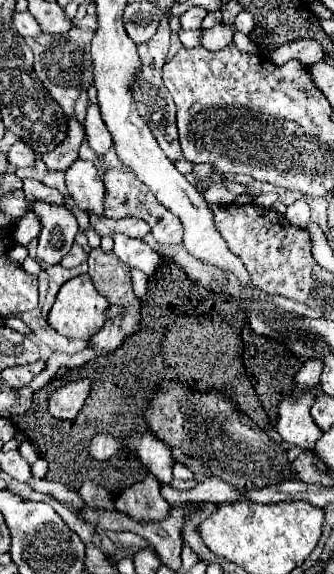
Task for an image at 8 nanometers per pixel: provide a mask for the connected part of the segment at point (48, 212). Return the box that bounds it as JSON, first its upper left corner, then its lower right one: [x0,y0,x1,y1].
[30,200,78,264]

